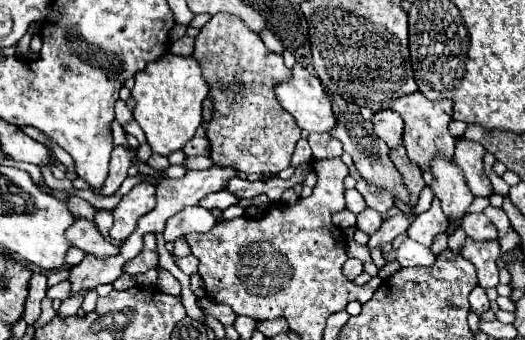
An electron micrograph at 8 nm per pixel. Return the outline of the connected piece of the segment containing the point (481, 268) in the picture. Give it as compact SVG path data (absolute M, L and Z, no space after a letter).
M466 239L460 255L464 259L468 259L470 263L474 263L476 273L478 273L478 285L488 289L488 287L496 287L498 285L498 267L496 267L496 259L500 257L500 245L498 241L472 241Z

